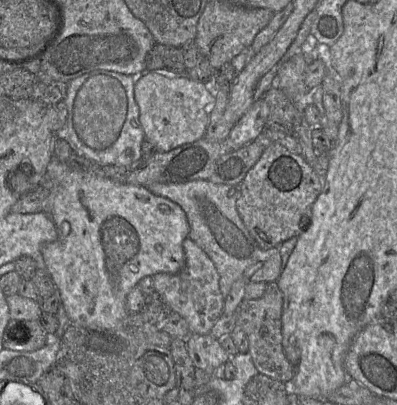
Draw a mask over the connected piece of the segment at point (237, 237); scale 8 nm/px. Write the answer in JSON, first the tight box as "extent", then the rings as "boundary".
{"extent":[146,180,282,298],"boundary":[[[193,180],[185,183],[151,183],[146,187],[153,194],[168,198],[184,210],[190,227],[188,238],[213,261],[224,298],[237,280],[245,283],[270,283],[278,280],[282,273],[279,249],[262,249],[250,235],[236,208],[240,195],[239,186]]]}

